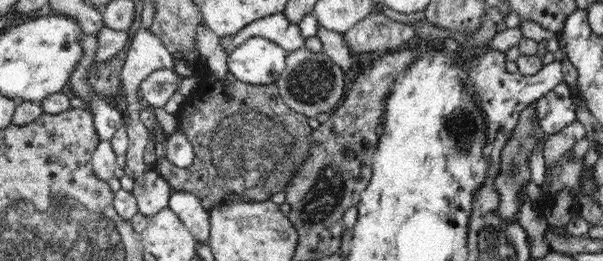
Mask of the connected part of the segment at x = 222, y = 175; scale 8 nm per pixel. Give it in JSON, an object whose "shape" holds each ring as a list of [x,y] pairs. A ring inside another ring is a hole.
{"shape":[[[204,62],[198,64],[195,79],[200,79],[199,91],[192,98],[187,98],[185,105],[177,113],[179,124],[183,126],[191,143],[194,158],[184,172],[168,172],[163,177],[168,181],[171,191],[186,190],[195,194],[208,211],[230,192],[262,202],[268,200],[272,194],[284,190],[297,167],[308,156],[311,144],[309,138],[314,132],[308,125],[307,118],[288,107],[281,98],[276,83],[246,84],[230,73],[231,83],[224,84],[207,69]]]}

